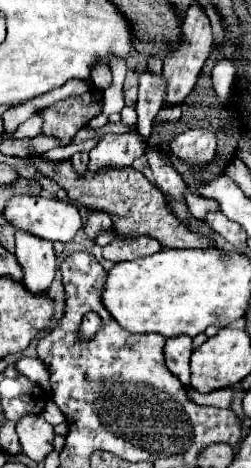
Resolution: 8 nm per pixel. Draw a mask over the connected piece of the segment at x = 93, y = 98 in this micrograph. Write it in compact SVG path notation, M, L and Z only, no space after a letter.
M92 88L82 96L72 96L62 102L56 102L48 108L38 110L44 118L42 134L54 136L60 140L60 146L72 142L76 132L86 126L86 122L98 116L104 108L104 96L100 90Z

